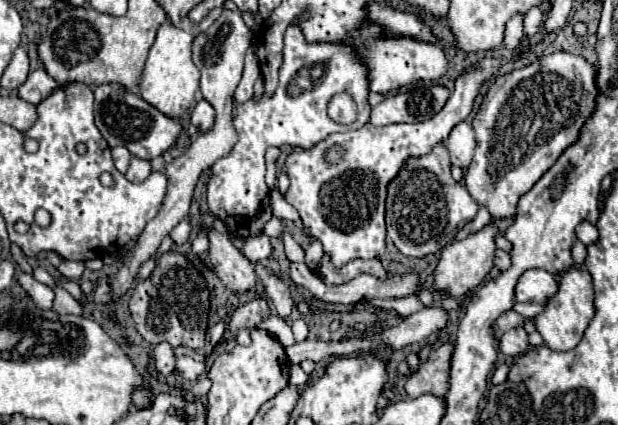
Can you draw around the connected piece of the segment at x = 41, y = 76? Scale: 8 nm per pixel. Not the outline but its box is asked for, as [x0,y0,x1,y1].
[16,68,60,104]

